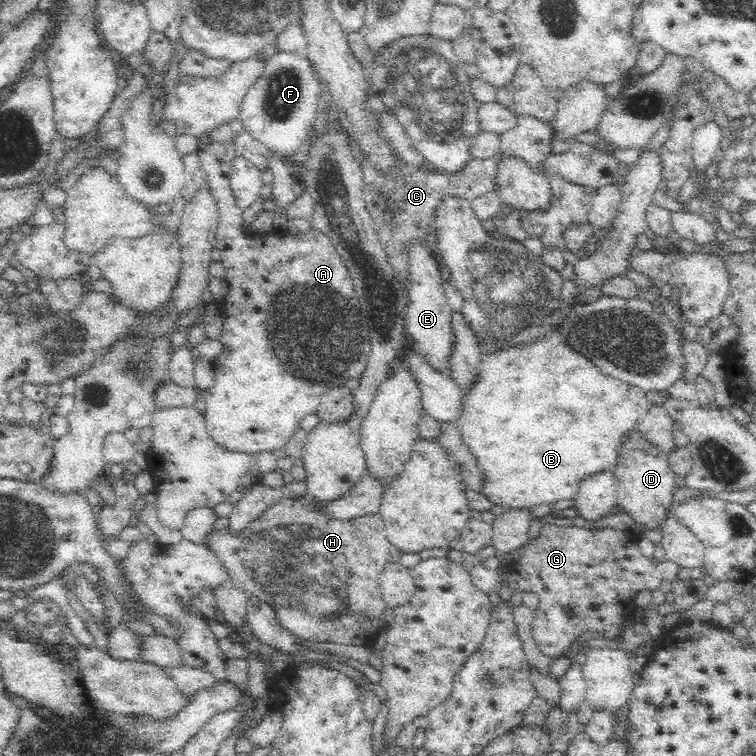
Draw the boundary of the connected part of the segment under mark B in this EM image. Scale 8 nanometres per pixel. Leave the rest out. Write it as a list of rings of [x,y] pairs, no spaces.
[[[560,327],[552,328],[548,334],[544,334],[540,338],[526,340],[512,348],[507,348],[496,353],[486,354],[483,357],[481,365],[480,381],[466,393],[466,406],[462,416],[456,422],[456,428],[460,431],[462,439],[470,448],[472,454],[478,458],[480,468],[484,468],[484,496],[488,498],[492,504],[504,506],[505,510],[512,509],[530,509],[540,504],[554,504],[558,500],[570,500],[576,498],[580,484],[584,482],[584,478],[594,476],[594,474],[602,474],[602,472],[612,472],[618,466],[621,449],[628,442],[634,432],[638,432],[638,422],[650,412],[652,403],[646,396],[646,391],[623,382],[618,378],[614,378],[613,374],[603,374],[592,363],[586,355],[581,354],[563,334]]]

